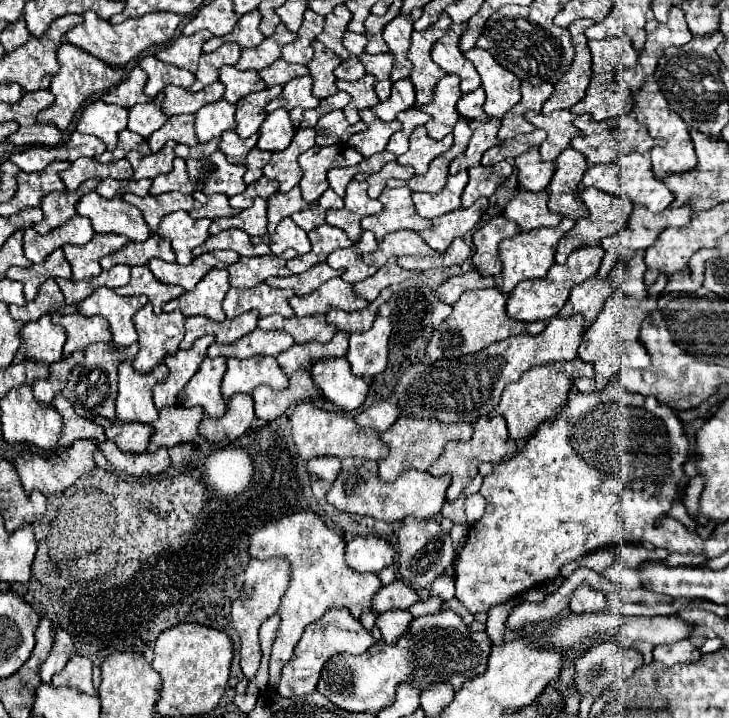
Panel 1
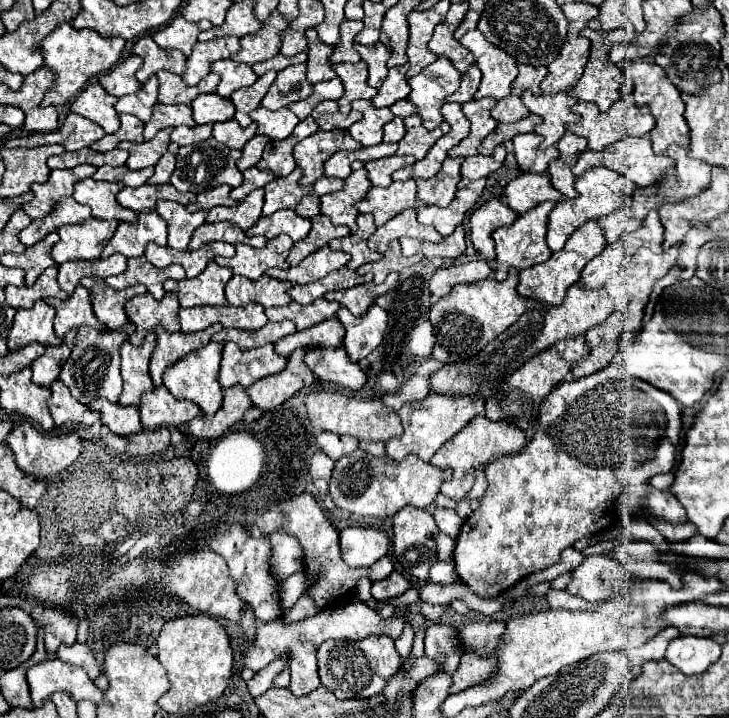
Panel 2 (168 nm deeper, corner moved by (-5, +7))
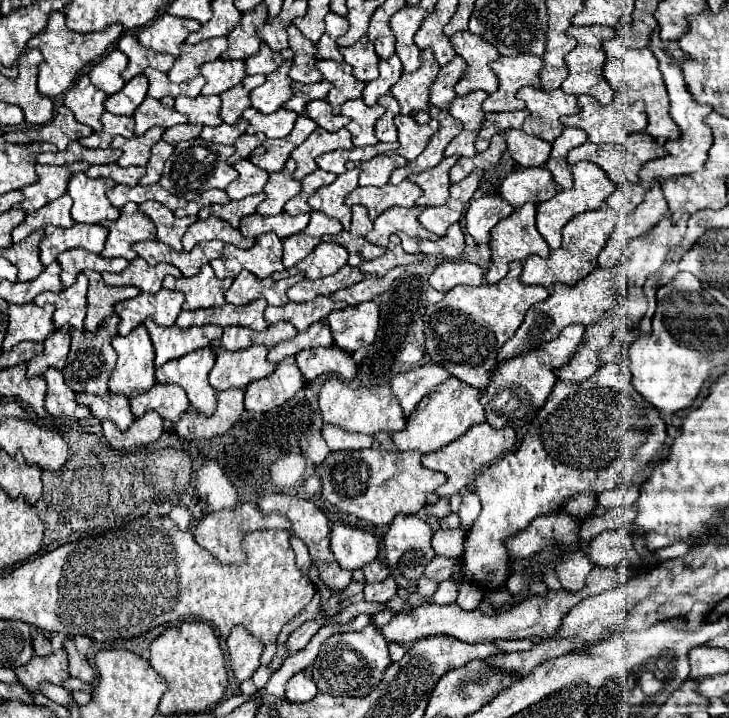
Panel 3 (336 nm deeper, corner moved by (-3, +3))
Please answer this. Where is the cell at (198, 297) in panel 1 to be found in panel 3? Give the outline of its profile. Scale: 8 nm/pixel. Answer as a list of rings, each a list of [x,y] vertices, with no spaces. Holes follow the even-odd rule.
[[[205,264],[199,274],[191,278],[173,278],[167,276],[163,280],[165,290],[179,290],[185,294],[183,310],[197,310],[197,308],[213,308],[225,304],[225,290],[231,286],[231,278],[217,278],[213,268]]]

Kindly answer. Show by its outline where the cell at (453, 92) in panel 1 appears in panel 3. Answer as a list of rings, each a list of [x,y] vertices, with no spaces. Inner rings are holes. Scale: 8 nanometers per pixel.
[[[423,50],[421,58],[423,58],[421,68],[413,74],[403,74],[397,80],[397,84],[393,86],[391,94],[401,104],[401,114],[413,116],[413,120],[419,124],[427,124],[431,120],[431,116],[427,112],[431,106],[429,104],[431,86],[437,78],[441,66],[437,64],[433,50]]]

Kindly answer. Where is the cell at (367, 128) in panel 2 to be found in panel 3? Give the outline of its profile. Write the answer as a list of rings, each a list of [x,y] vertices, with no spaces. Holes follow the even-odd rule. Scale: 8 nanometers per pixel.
[[[349,100],[341,106],[341,114],[349,116],[351,122],[347,124],[347,130],[351,132],[351,140],[355,146],[371,146],[377,144],[375,136],[375,122],[385,114],[383,106],[365,106],[363,100]]]

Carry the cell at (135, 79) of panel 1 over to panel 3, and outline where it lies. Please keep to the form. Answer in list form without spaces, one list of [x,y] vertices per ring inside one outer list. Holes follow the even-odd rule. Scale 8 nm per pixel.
[[[113,50],[91,70],[89,78],[97,88],[101,88],[107,96],[111,96],[125,86],[125,80],[121,78],[121,72],[125,70],[125,66],[127,66],[125,54],[121,54],[119,50]]]

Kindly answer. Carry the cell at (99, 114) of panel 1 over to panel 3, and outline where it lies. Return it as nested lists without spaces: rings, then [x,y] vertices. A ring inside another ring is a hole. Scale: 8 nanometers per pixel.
[[[81,76],[81,78],[77,80],[77,84],[65,94],[65,106],[75,114],[75,120],[77,120],[77,122],[87,124],[87,126],[91,126],[95,132],[99,132],[99,130],[103,128],[101,116],[103,116],[103,112],[105,112],[105,106],[103,106],[105,98],[107,98],[107,94],[105,94],[103,90],[95,88],[95,86],[91,84],[89,76]]]

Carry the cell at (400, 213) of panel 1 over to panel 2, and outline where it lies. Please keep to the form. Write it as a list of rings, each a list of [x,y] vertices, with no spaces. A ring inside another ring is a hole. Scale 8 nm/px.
[[[415,180],[391,182],[387,188],[373,186],[363,200],[355,204],[355,208],[363,214],[373,214],[375,224],[383,226],[389,218],[397,216],[407,208],[421,206],[417,202],[417,184]]]

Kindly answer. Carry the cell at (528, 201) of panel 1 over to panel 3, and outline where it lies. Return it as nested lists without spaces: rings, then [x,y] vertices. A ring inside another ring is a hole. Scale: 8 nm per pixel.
[[[545,166],[517,168],[501,184],[501,196],[513,208],[521,208],[527,202],[541,204],[545,200],[551,200],[555,194],[555,182]]]

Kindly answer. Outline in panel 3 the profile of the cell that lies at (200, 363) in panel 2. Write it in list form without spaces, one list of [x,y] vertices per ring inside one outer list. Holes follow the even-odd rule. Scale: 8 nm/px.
[[[205,346],[181,358],[169,360],[155,372],[155,378],[159,384],[179,384],[187,392],[191,406],[199,414],[211,416],[217,408],[217,392],[207,380],[213,362],[215,352],[211,346]]]

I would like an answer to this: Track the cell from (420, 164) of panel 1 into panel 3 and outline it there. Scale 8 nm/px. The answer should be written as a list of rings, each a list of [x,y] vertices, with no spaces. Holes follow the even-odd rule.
[[[401,114],[395,118],[395,126],[399,130],[399,148],[395,154],[405,156],[409,162],[415,160],[421,150],[425,150],[431,136],[439,130],[439,124],[435,120],[431,120],[429,124],[417,124],[413,118]]]

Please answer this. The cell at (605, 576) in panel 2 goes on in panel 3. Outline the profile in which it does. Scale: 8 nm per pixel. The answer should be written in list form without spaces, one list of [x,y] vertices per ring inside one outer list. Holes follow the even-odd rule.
[[[581,550],[561,556],[561,560],[555,564],[555,572],[561,580],[561,586],[567,592],[579,592],[585,586],[585,578],[591,570],[593,562]]]

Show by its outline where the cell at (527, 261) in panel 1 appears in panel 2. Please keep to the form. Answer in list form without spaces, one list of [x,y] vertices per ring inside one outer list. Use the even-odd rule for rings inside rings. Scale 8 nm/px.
[[[541,202],[531,212],[517,216],[517,222],[513,222],[511,226],[507,226],[507,228],[503,226],[493,232],[493,240],[495,240],[495,248],[497,248],[497,256],[495,256],[497,268],[493,270],[495,280],[503,280],[507,276],[507,268],[525,270],[533,264],[545,262],[551,256],[551,250],[547,248],[547,242],[545,242],[545,232],[547,232],[547,218],[549,218],[549,212],[553,210],[553,206],[555,206],[555,202]]]

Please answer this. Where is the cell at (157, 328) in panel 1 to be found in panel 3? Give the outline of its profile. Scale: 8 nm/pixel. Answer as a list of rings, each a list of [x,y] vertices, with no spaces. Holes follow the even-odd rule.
[[[159,290],[157,294],[137,294],[135,298],[117,302],[115,312],[121,318],[119,334],[127,336],[133,328],[143,324],[147,318],[157,322],[159,326],[173,326],[177,314],[181,312],[183,304],[181,292],[171,290]]]

